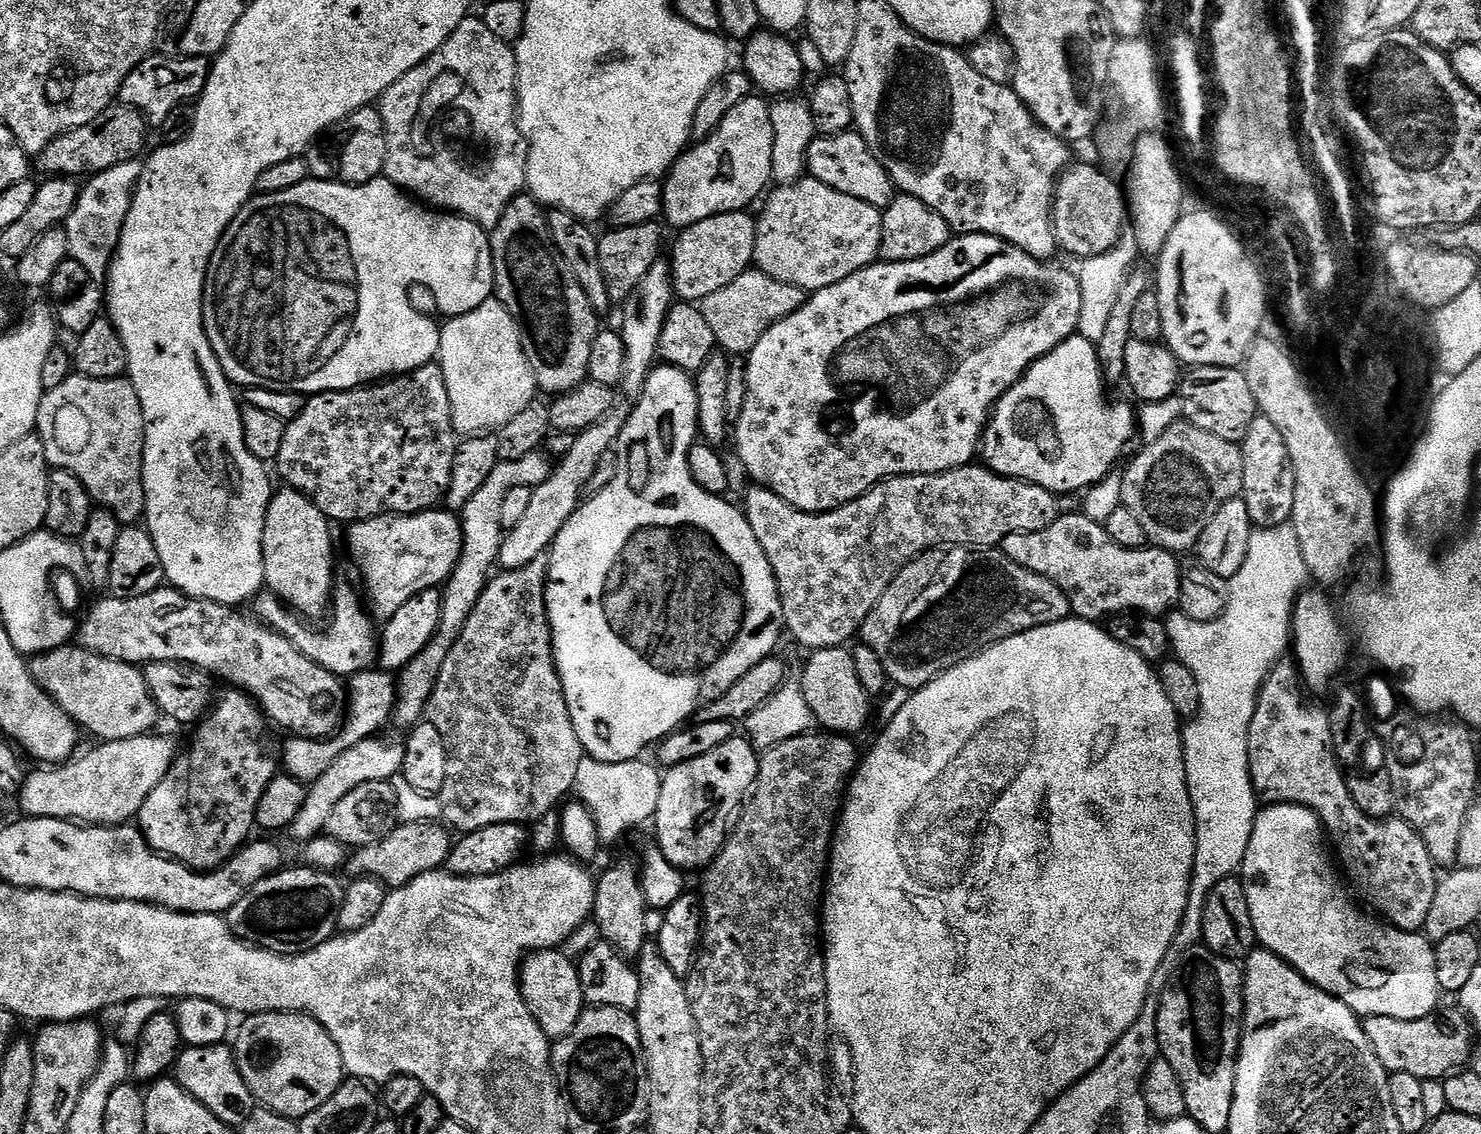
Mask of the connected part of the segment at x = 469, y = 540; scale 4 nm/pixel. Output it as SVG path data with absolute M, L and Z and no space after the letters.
M538 451L526 454L526 458L501 460L498 466L494 466L490 478L486 478L484 485L474 493L474 498L470 498L470 502L466 502L466 506L462 509L464 554L443 585L442 618L436 636L426 646L426 650L422 650L422 654L418 654L418 658L414 658L414 662L410 662L402 670L402 675L398 680L400 687L394 720L395 723L400 723L404 730L411 729L425 719L428 700L432 696L436 679L442 670L442 662L446 662L446 654L450 654L457 638L464 631L474 606L480 601L482 590L488 585L490 573L493 571L491 570L492 564L494 568L499 561L500 547L506 531L502 526L502 498L506 498L506 494L510 494L510 490L518 486L532 488L546 482L546 478L552 473L554 464L544 455L543 451Z

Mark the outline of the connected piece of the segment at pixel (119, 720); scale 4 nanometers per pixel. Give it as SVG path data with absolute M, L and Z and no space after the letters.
M65 646L31 657L30 667L38 686L48 692L85 733L93 732L97 741L146 736L155 729L152 727L156 724L158 709L144 673L137 665L99 656L79 646Z

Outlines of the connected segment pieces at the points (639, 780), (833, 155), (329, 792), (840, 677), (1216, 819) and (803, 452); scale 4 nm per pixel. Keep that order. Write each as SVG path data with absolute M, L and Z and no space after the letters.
M586 756L578 766L574 790L578 794L577 799L591 810L601 841L608 844L655 817L662 780L661 771L646 760L637 758L624 763L602 763Z
M855 130L837 136L817 135L808 151L807 171L811 179L822 182L842 194L850 194L850 198L858 198L881 210L888 208L892 199L898 195L898 189L888 176L888 171Z
M373 738L366 742L358 742L358 746L350 746L346 754L338 754L334 766L322 774L308 788L306 802L302 802L302 810L298 810L298 818L294 818L290 829L290 835L299 842L313 840L315 836L321 835L327 829L330 822L330 813L334 811L334 806L350 794L358 786L363 786L365 782L389 781L392 776L402 772L404 766L404 745L398 739L380 740L384 738Z
M847 647L818 648L811 653L808 665L804 668L804 676L799 677L800 689L814 714L816 724L821 729L833 734L853 734L860 732L868 724L868 719L874 716L874 700L862 686L858 678L858 670L854 668L854 658Z
M1280 524L1276 528L1256 528L1250 534L1250 550L1246 554L1246 562L1242 562L1242 570L1238 570L1238 574L1234 574L1230 581L1232 585L1232 593L1230 594L1230 602L1226 606L1226 610L1216 620L1210 622L1198 622L1194 618L1190 618L1179 610L1173 611L1167 617L1168 625L1168 642L1171 651L1174 653L1175 659L1181 660L1186 666L1190 666L1190 670L1194 670L1194 678L1198 678L1198 691L1202 694L1202 702L1198 714L1191 717L1183 725L1182 735L1184 738L1184 765L1186 766L1186 782L1190 790L1190 802L1194 806L1194 818L1196 819L1196 853L1194 854L1194 866L1192 867L1192 881L1190 882L1190 890L1188 891L1188 905L1186 906L1186 914L1180 923L1178 934L1174 938L1172 948L1166 954L1164 959L1165 965L1179 966L1184 963L1186 954L1191 953L1192 949L1201 943L1204 935L1204 907L1206 906L1206 898L1214 890L1214 886L1218 886L1218 882L1222 882L1222 878L1227 876L1235 876L1241 871L1244 859L1246 858L1246 850L1250 846L1250 834L1254 830L1254 822L1256 821L1256 813L1258 811L1258 794L1252 785L1252 775L1250 774L1250 758L1248 757L1248 727L1254 718L1254 710L1256 709L1256 699L1260 693L1260 688L1264 685L1265 678L1271 674L1272 667L1280 663L1284 652L1289 651L1290 641L1292 638L1292 610L1296 607L1296 598L1301 592L1305 591L1306 585L1309 583L1310 577L1308 567L1306 566L1306 558L1302 558L1302 546L1298 542L1298 534L1288 524Z
M960 234L949 240L946 246L942 246L942 250L938 250L926 258L918 258L910 262L894 262L893 264L887 262L871 264L868 268L863 268L854 274L850 274L850 278L846 278L834 286L826 286L822 290L811 293L805 299L802 307L794 310L794 314L782 318L782 322L770 326L770 330L766 330L766 334L762 334L762 338L758 338L758 346L754 346L754 350L748 353L746 357L748 393L746 394L746 406L742 410L740 417L734 421L734 440L736 436L734 452L746 464L749 477L757 485L769 488L774 494L778 494L778 498L786 498L786 502L790 502L790 506L794 506L803 512L829 512L835 508L841 508L850 502L854 502L862 494L869 492L875 484L882 484L886 480L891 480L893 476L929 476L939 472L949 472L955 468L967 468L975 461L972 460L975 456L977 459L978 453L981 451L985 429L989 426L996 404L1023 378L1024 372L1032 363L1053 352L1062 341L1067 340L1069 336L1077 331L1081 310L1082 290L1080 289L1080 277L1073 269L1071 272L1068 268L1059 268L1056 262L1036 260L1035 257L1022 251L1018 246L1006 242L1000 236L987 236L986 234L965 236Z

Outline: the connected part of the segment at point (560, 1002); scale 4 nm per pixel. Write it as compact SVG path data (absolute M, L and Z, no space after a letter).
M547 948L525 956L520 966L520 989L526 1006L530 1006L530 1014L534 1014L538 1026L542 1026L549 1041L555 1042L570 1034L570 1030L578 1026L580 1015L586 1011L580 969L577 961L564 950Z

